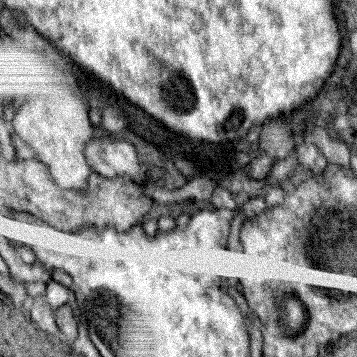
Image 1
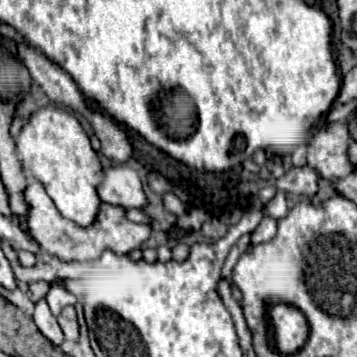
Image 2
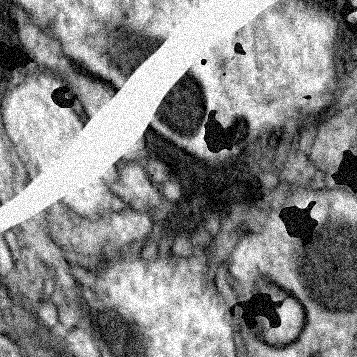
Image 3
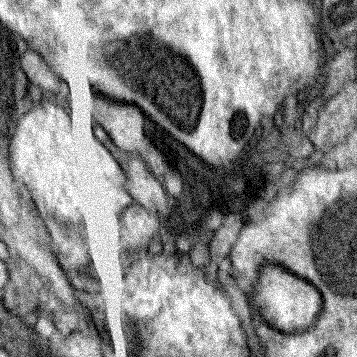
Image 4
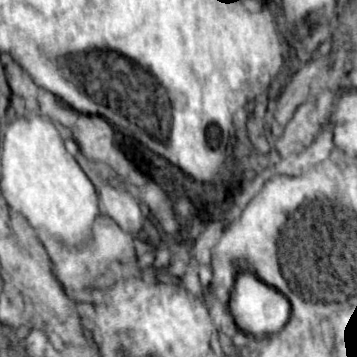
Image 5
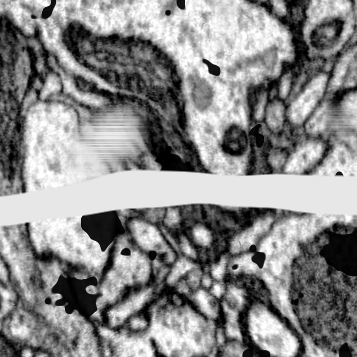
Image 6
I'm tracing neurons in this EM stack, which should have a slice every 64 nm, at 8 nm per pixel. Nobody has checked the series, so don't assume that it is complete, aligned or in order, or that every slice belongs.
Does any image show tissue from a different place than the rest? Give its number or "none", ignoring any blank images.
none

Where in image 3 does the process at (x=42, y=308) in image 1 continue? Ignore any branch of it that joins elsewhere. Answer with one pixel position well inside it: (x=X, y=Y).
(x=48, y=314)

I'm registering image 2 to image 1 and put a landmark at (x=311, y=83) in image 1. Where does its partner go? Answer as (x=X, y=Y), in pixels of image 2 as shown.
(x=314, y=117)

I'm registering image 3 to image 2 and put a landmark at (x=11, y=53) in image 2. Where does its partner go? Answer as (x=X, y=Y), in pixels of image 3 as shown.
(x=2, y=14)

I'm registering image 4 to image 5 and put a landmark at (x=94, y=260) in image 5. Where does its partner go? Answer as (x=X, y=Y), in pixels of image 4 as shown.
(x=124, y=249)

